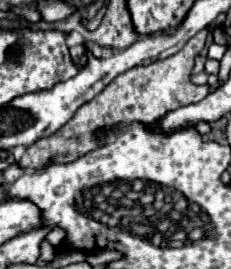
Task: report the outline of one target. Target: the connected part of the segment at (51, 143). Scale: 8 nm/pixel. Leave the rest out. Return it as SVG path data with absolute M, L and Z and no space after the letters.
M204 29L196 33L176 55L154 61L150 65L136 65L114 77L92 101L82 105L64 127L60 127L54 135L38 139L34 145L30 145L18 163L22 167L36 169L36 165L40 165L40 161L48 161L52 153L72 153L74 161L76 157L96 147L92 145L92 129L96 129L96 125L108 125L108 121L124 121L124 125L130 125L134 121L156 121L156 117L160 117L160 113L166 113L168 109L178 109L180 105L204 99L210 93L210 85L192 85L190 73L194 67L194 57L204 47L206 35L208 31Z

